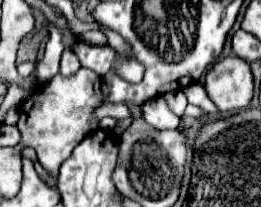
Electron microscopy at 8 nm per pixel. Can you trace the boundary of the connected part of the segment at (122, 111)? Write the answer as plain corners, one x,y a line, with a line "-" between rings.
122,103
102,105
97,108
93,114
92,127
90,131
92,132
96,130
99,126
100,119
108,116
114,117
117,120
123,120
131,116
131,112
129,111
127,105

